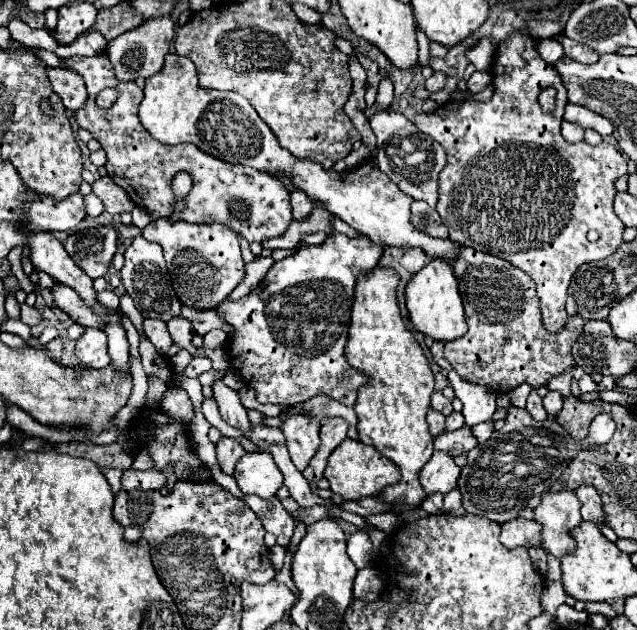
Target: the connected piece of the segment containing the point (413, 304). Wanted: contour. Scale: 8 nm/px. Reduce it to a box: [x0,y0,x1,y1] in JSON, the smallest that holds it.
[406,260,468,342]

